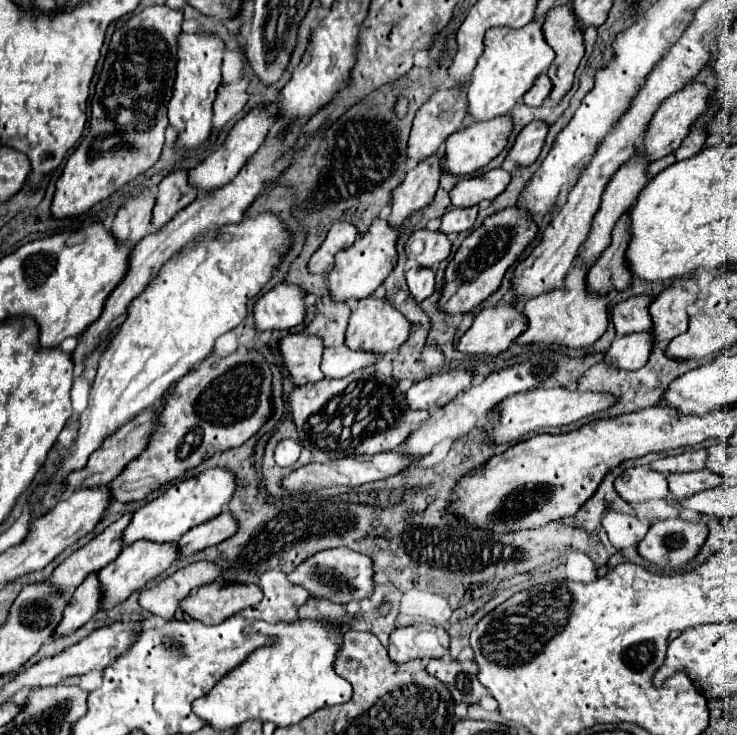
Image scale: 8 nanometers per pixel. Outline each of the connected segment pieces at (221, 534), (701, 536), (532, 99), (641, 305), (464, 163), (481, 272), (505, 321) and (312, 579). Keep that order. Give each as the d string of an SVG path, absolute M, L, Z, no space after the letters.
M221 513L215 519L201 523L199 527L193 527L177 543L179 557L193 557L195 553L203 551L205 547L213 547L219 541L225 541L227 537L231 537L235 533L235 527L237 527L235 519L231 519L231 515L227 515L227 513Z
M665 519L649 527L645 539L639 543L639 555L653 563L659 565L661 569L685 569L689 561L695 559L695 555L701 551L703 543L707 539L707 525L705 523L691 523L683 519Z
M547 73L539 75L537 81L533 83L533 87L527 91L527 95L523 95L523 103L525 103L525 105L531 105L531 107L539 107L539 105L547 99L551 87L553 87L553 85L551 85Z
M641 295L641 297L631 297L623 303L619 303L611 311L611 319L615 325L617 337L629 335L629 333L641 333L641 331L651 331L653 323L649 317L649 303L651 297Z
M511 117L507 119L491 119L491 123L473 123L471 127L457 131L445 141L445 157L443 157L443 173L451 175L469 175L477 169L485 167L491 159L495 159L507 145L511 133Z
M517 207L503 209L485 219L485 223L471 231L445 271L445 283L439 299L439 311L445 315L465 315L477 309L499 285L505 271L515 263L527 243L535 237L537 223Z
M513 299L505 301L503 307L483 309L469 331L459 339L457 351L469 355L499 355L503 353L525 329L523 313L513 305Z
M335 547L335 549L325 549L319 551L311 557L307 557L303 563L299 563L287 577L291 583L301 585L303 589L309 591L313 599L329 599L333 603L345 605L345 603L359 603L373 595L375 581L373 581L373 561L371 557L351 551L347 547Z

